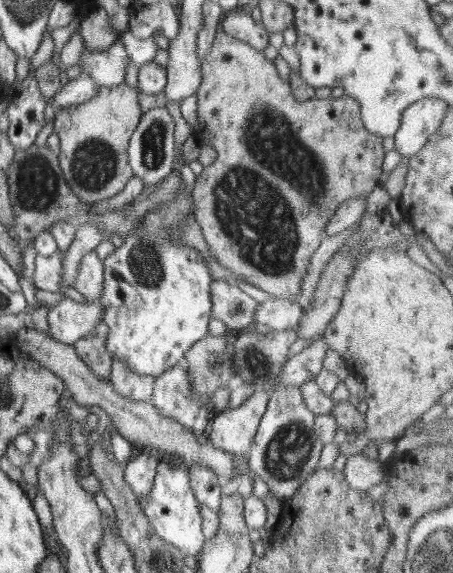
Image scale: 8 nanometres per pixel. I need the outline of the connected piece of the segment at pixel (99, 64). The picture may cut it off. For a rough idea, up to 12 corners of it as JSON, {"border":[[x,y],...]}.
{"border":[[117,40],[81,52],[79,65],[101,87],[124,81],[131,62]]}

